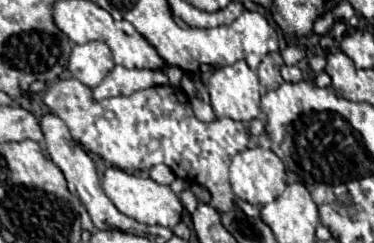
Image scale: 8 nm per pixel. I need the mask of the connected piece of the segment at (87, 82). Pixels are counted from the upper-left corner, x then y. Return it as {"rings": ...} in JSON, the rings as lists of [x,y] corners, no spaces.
{"rings":[[[86,42],[82,46],[72,48],[68,70],[84,86],[88,88],[98,86],[112,68],[114,68],[114,60],[110,48],[104,42]]]}

